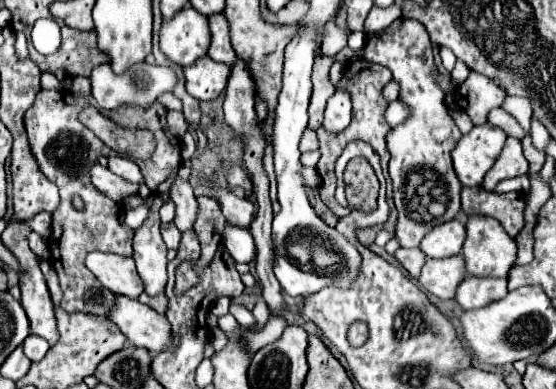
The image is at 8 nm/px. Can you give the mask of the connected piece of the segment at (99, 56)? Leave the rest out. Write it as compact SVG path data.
M61 27L61 47L53 55L41 55L29 43L29 59L39 65L41 71L51 71L55 77L65 79L73 75L89 75L97 63L107 63L109 55L99 51L97 33L75 31L71 27Z

